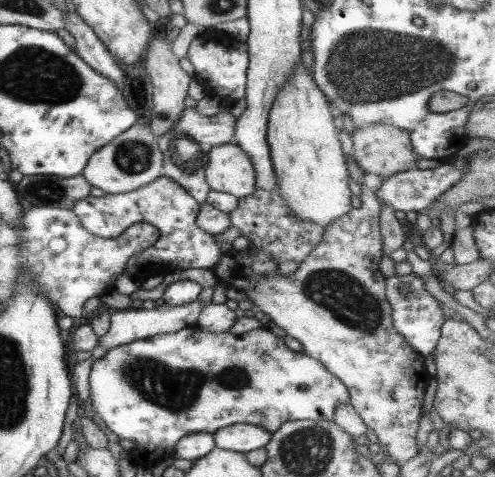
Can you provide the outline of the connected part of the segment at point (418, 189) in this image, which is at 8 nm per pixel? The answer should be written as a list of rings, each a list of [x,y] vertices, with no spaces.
[[[468,161],[462,167],[456,167],[454,163],[442,164],[436,168],[410,169],[398,172],[382,181],[380,189],[375,189],[378,201],[381,204],[388,204],[394,211],[416,211],[422,212],[429,209],[430,205],[438,199],[445,191],[449,191],[452,186],[461,184],[462,176],[470,168]]]

